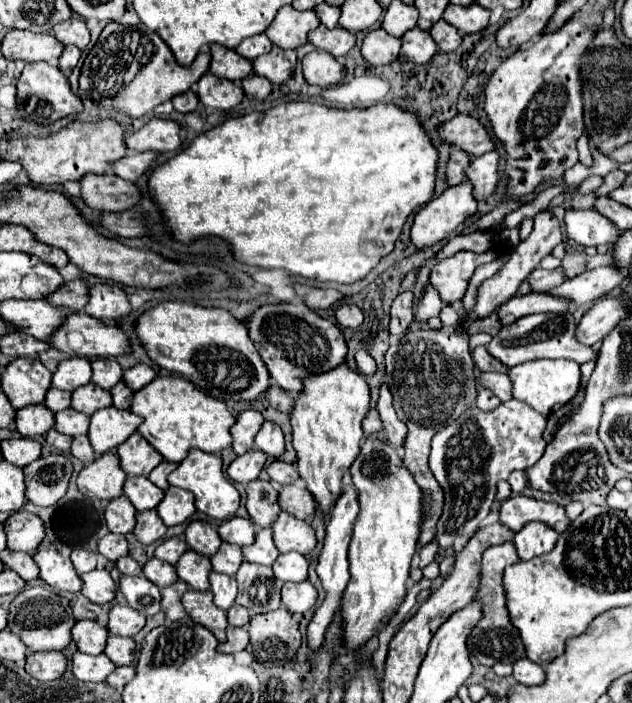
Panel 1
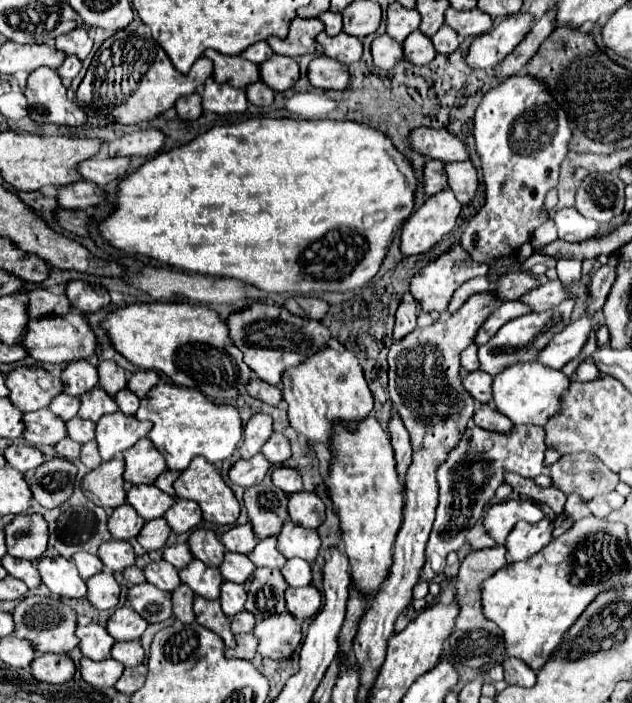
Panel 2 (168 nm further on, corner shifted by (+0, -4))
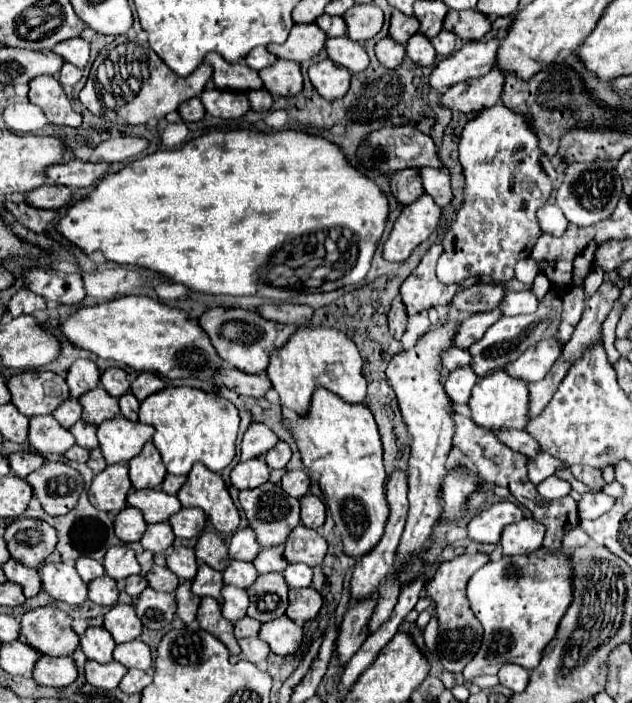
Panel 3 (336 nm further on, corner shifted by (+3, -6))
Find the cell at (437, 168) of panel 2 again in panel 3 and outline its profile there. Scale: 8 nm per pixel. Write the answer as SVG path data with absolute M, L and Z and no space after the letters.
M406 168L406 170L394 172L390 178L390 186L392 186L394 196L402 204L412 204L424 194L424 186L422 186L418 168Z

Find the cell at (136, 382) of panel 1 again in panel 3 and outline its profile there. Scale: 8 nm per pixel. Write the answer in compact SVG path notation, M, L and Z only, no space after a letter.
M142 372L136 376L136 380L132 382L130 386L130 392L142 402L144 398L148 398L150 394L162 390L166 384L160 380L158 374L152 374L152 372Z

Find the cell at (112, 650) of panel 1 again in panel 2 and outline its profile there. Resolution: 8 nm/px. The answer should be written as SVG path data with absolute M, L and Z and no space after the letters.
M115 642L111 656L119 660L123 666L139 666L145 660L145 650L141 648L141 642Z

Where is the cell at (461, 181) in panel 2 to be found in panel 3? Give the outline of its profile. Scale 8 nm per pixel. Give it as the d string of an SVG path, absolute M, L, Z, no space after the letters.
M422 168L422 184L426 194L430 194L438 206L448 206L452 202L448 168Z

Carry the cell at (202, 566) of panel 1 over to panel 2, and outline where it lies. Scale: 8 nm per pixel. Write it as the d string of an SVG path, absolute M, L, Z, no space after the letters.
M193 560L187 568L179 570L179 578L183 584L187 584L197 596L217 600L219 588L223 582L223 576L219 568L209 568L199 560Z

